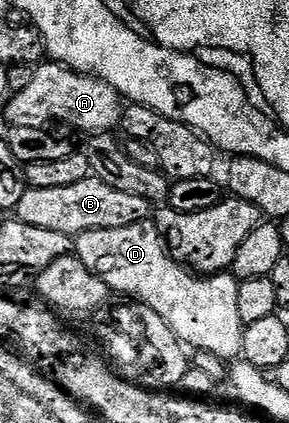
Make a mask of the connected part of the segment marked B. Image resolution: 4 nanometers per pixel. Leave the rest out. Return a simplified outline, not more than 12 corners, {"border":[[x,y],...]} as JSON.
{"border":[[91,174],[27,187],[16,216],[77,238],[149,221],[144,198]]}

